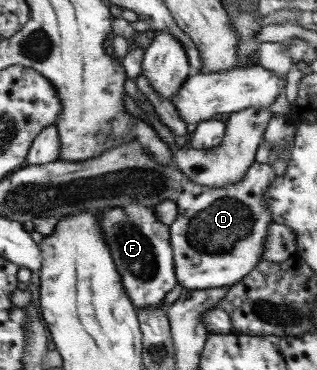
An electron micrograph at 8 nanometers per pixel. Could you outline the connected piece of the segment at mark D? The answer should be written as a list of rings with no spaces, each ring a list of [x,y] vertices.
[[[253,161],[242,176],[242,180],[224,184],[219,188],[201,186],[189,180],[183,184],[175,200],[177,209],[175,220],[168,224],[174,276],[176,283],[183,287],[183,290],[223,288],[237,284],[261,261],[264,238],[268,234],[268,226],[273,223],[264,204],[264,192],[275,175],[269,164]]]

